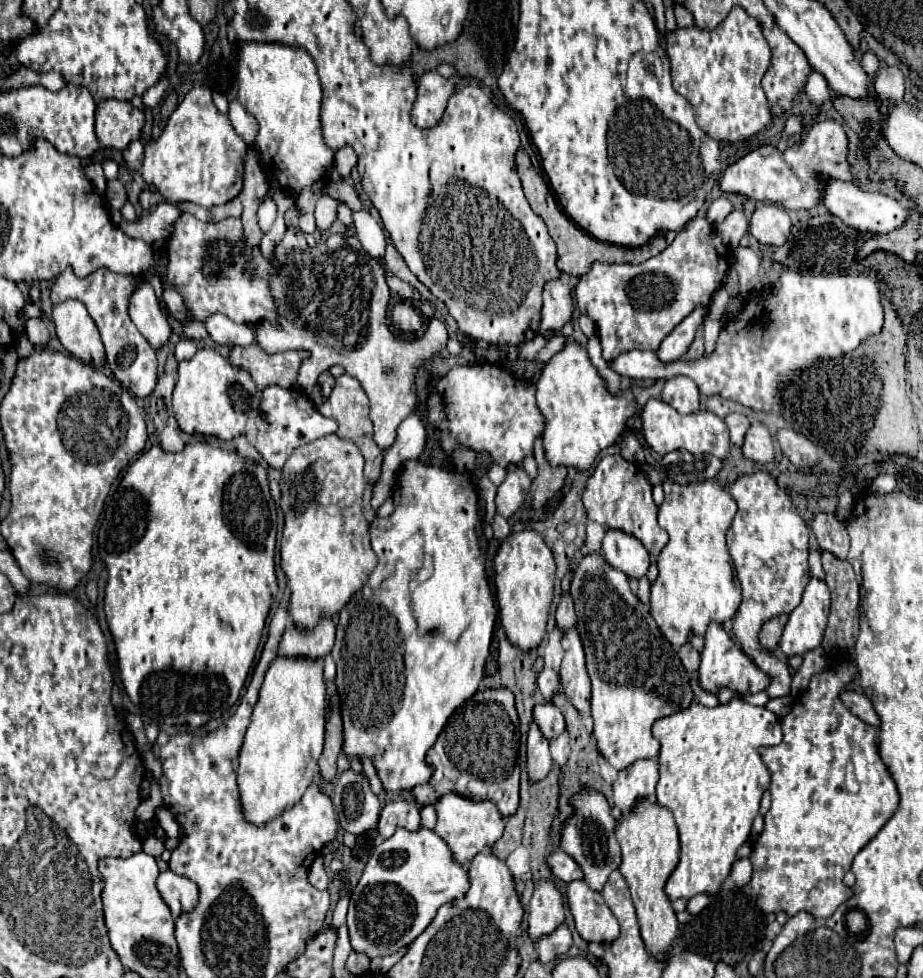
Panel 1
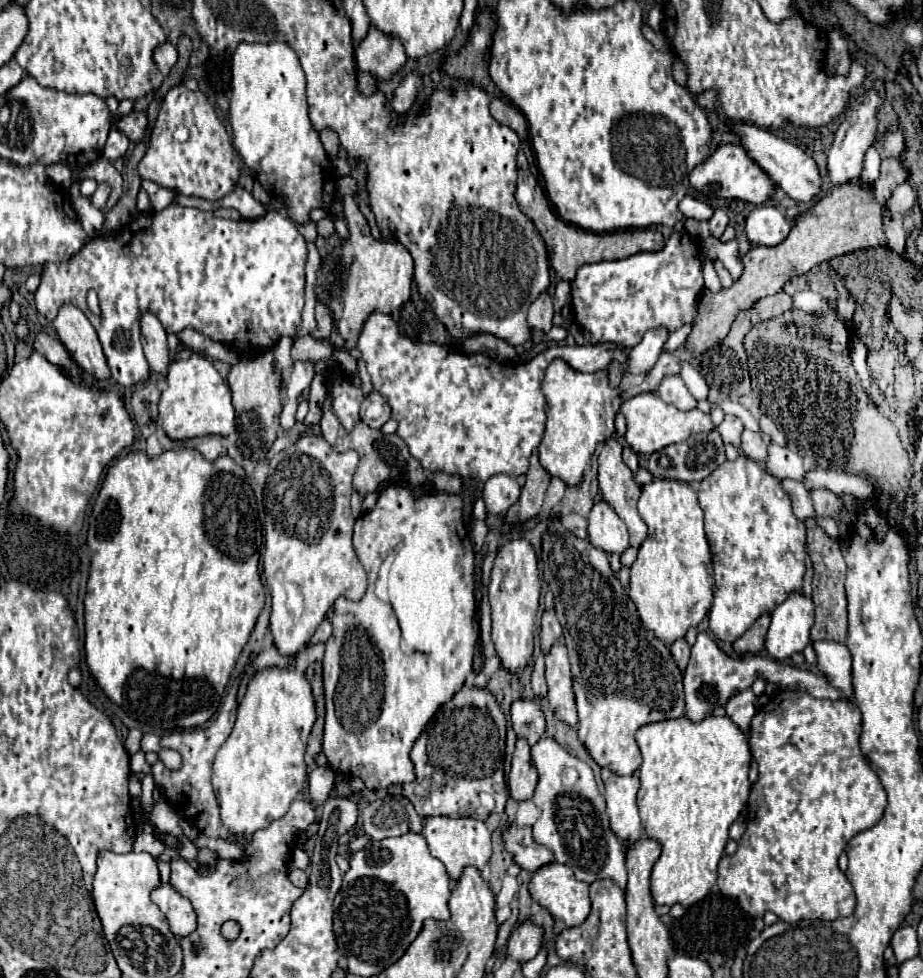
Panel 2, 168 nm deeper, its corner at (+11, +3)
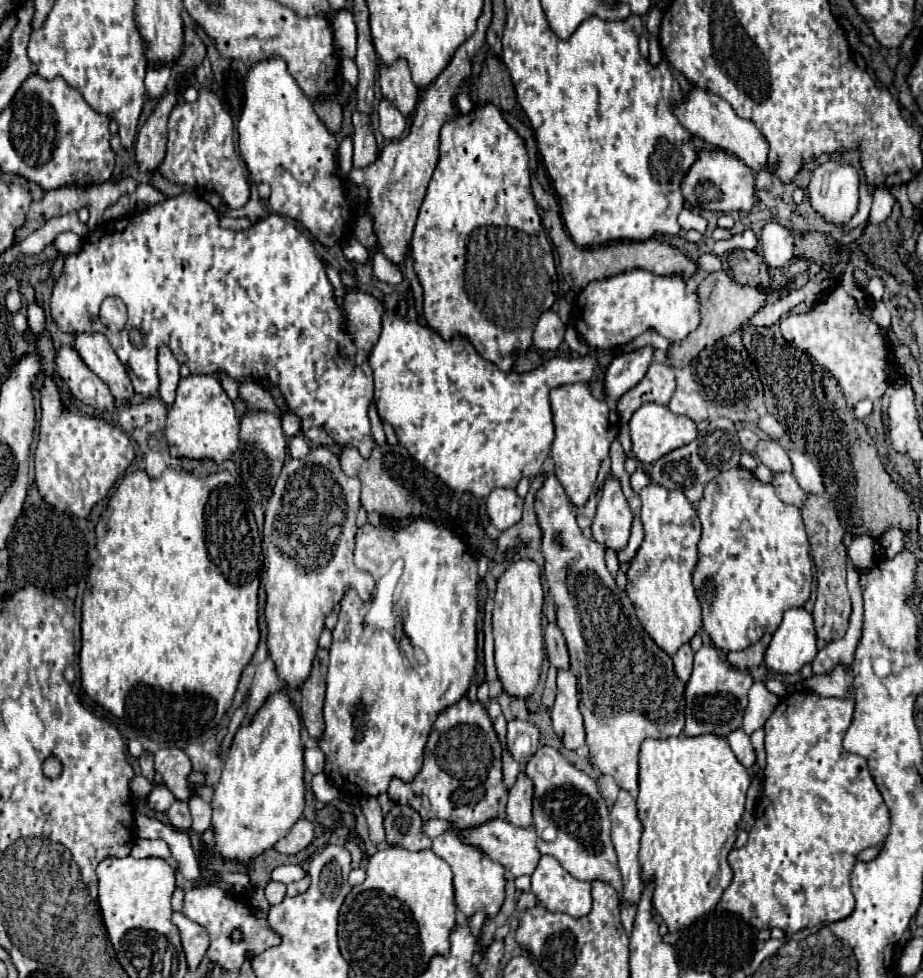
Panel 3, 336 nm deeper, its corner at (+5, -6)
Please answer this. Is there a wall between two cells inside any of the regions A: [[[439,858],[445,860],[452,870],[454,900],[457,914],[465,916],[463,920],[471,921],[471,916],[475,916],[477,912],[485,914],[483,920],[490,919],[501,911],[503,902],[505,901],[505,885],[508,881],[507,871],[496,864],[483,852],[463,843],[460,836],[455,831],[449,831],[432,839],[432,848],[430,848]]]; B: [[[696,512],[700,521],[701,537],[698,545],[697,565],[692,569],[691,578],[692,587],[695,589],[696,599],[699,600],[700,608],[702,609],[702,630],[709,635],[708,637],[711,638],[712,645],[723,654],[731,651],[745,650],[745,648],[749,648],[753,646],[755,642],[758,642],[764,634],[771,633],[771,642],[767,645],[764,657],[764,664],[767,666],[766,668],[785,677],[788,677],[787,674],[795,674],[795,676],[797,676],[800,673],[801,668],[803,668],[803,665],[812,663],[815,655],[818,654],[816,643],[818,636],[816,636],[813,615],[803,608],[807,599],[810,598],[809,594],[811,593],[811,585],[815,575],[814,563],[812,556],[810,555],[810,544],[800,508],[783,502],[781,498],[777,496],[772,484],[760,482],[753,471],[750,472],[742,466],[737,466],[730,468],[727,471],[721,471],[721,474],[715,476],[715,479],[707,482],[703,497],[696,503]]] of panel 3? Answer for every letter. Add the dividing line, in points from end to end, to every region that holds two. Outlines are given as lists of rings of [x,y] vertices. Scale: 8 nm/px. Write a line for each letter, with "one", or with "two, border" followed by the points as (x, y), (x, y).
A: one
B: two, border (802, 607), (787, 609), (772, 634)

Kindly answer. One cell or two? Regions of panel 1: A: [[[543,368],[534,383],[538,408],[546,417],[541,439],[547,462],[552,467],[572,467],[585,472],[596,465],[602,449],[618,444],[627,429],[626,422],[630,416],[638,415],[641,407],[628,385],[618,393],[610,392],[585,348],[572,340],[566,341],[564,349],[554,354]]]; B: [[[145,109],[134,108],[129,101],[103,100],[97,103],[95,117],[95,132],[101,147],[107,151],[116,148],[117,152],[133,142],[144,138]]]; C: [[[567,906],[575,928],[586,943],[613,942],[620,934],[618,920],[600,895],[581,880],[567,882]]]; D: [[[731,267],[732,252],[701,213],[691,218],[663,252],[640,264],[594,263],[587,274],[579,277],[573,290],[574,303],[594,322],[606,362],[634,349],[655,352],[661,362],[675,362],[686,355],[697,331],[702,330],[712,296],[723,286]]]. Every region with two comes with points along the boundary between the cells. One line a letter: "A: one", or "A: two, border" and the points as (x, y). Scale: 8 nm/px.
A: one
B: one
C: one
D: two, border (707, 308), (703, 305), (696, 307), (659, 344), (655, 352)

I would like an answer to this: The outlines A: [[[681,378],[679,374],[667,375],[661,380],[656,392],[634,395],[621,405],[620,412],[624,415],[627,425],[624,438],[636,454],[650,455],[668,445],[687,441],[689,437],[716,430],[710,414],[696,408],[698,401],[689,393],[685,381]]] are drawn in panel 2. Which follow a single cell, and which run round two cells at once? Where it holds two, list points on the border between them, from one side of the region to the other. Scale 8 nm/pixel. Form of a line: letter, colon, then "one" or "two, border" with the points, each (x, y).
A: two, border (656, 391), (666, 402), (681, 410), (695, 408)

